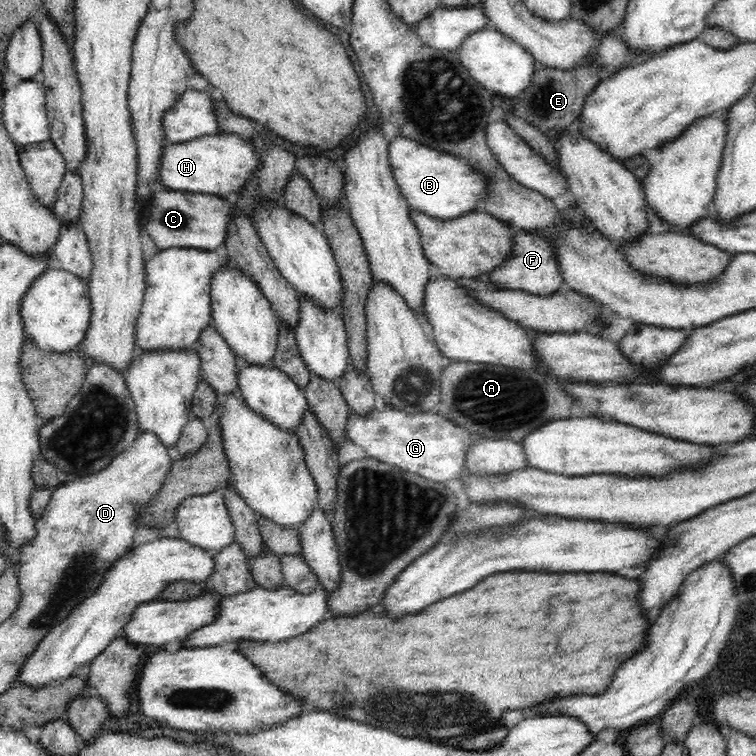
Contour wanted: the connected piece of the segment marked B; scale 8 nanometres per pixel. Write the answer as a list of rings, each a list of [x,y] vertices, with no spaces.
[[[395,132],[389,143],[391,169],[411,211],[418,210],[438,219],[454,219],[464,211],[481,210],[479,200],[485,193],[485,178],[466,160],[423,146]]]

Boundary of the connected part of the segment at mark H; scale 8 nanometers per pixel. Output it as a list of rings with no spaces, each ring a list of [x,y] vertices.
[[[220,132],[200,135],[186,142],[174,143],[173,146],[164,146],[155,180],[170,190],[234,198],[242,191],[255,168],[254,146],[236,134]]]

